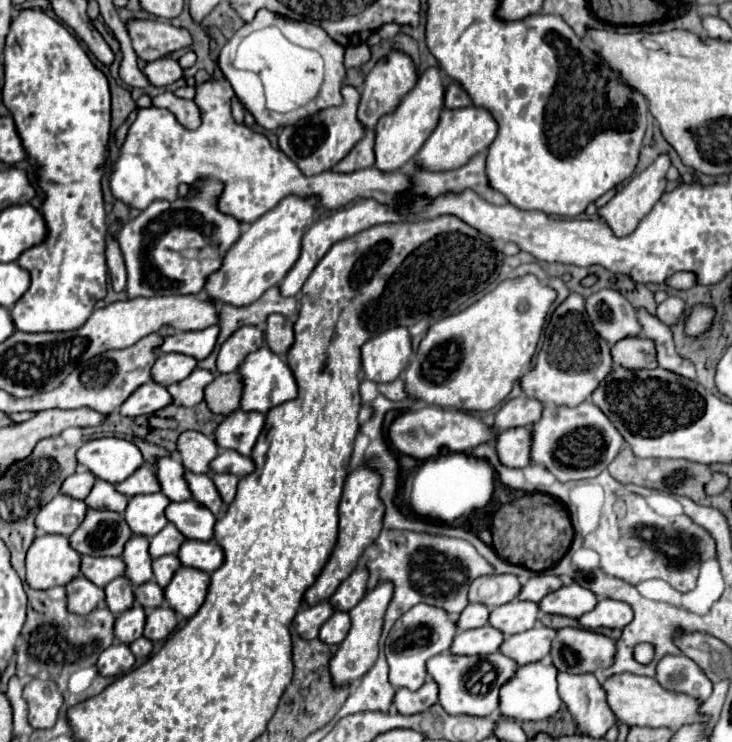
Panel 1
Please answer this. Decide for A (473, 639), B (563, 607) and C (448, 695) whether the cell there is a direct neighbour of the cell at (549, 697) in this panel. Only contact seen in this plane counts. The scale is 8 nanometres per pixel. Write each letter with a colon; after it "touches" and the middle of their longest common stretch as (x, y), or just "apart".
A: apart
B: apart
C: touches (502, 686)

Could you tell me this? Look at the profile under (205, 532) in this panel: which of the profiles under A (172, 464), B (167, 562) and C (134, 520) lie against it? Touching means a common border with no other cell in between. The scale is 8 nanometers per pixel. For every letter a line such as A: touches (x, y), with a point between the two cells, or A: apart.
A: touches (181, 502)
B: apart
C: touches (165, 512)

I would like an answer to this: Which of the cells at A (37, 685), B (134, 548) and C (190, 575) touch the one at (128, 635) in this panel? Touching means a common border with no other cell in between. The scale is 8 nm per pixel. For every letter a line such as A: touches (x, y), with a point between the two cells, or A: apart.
A: apart
B: apart
C: apart

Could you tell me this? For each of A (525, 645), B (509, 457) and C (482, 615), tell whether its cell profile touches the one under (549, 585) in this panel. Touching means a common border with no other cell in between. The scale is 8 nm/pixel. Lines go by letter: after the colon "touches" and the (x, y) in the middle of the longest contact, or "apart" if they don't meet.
A: apart
B: apart
C: apart

